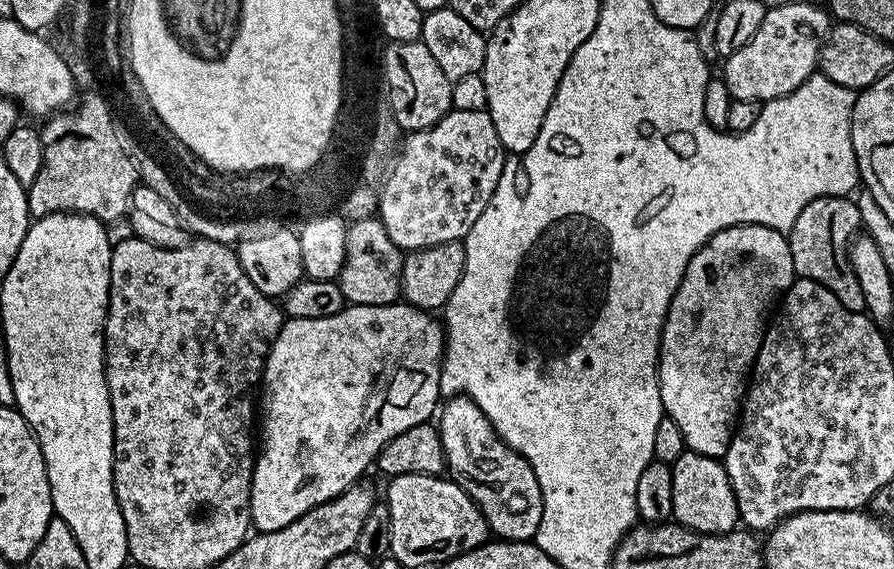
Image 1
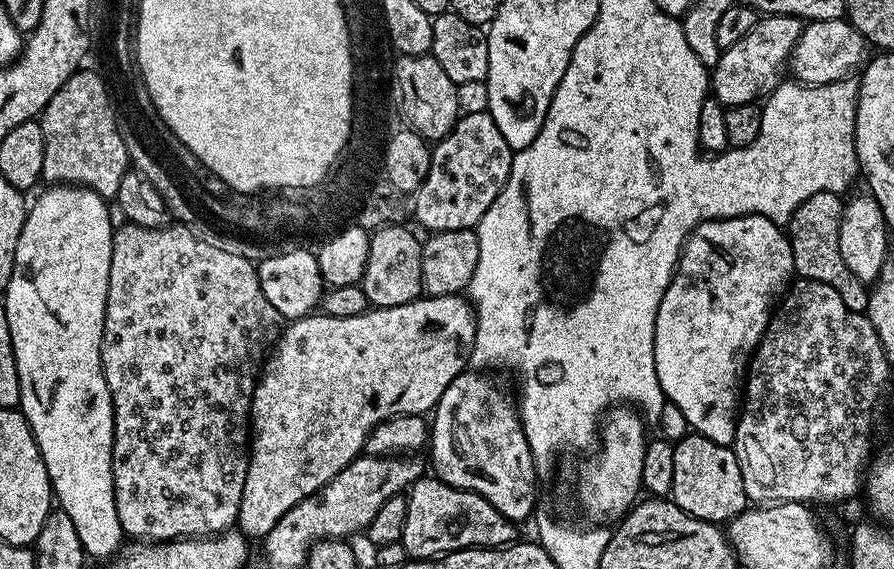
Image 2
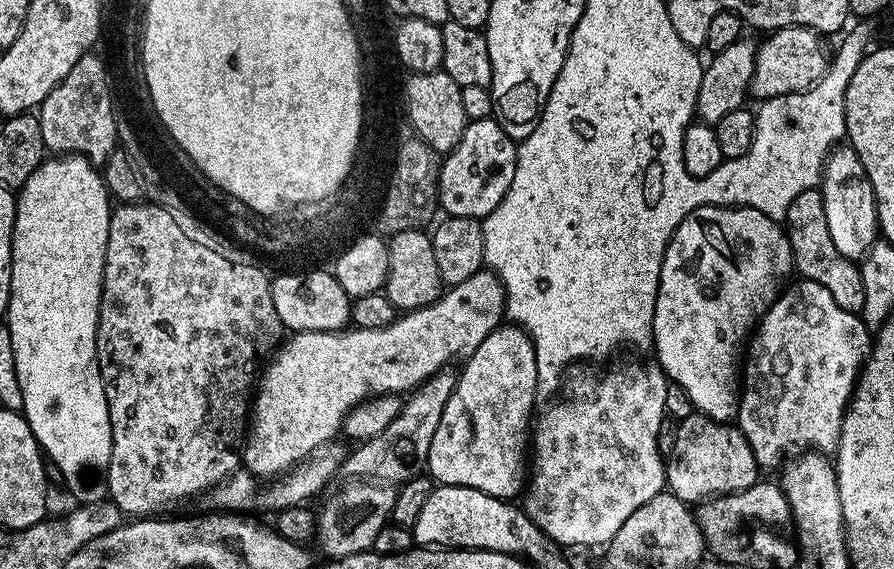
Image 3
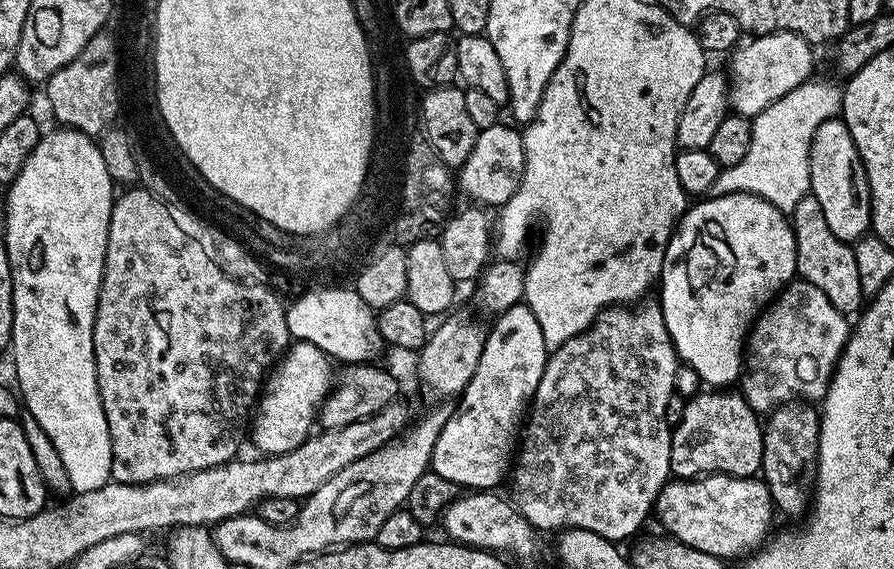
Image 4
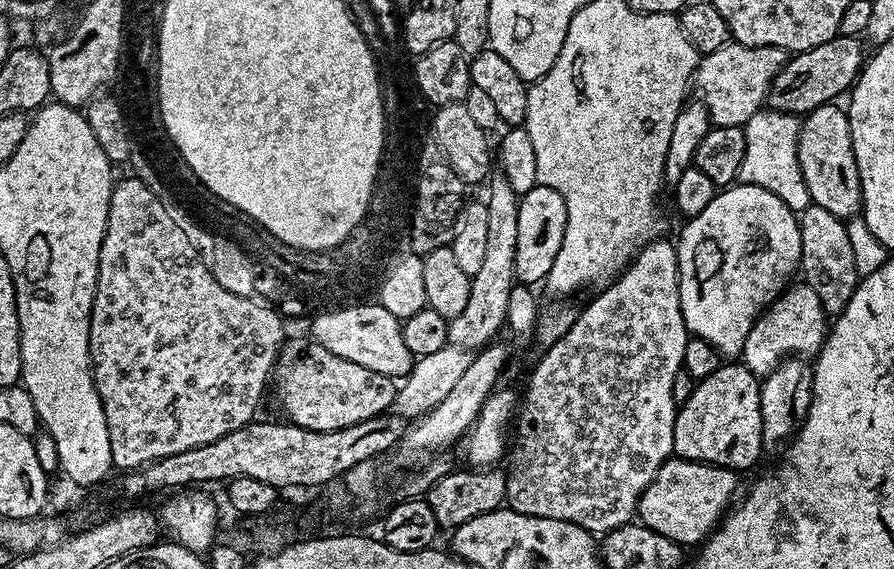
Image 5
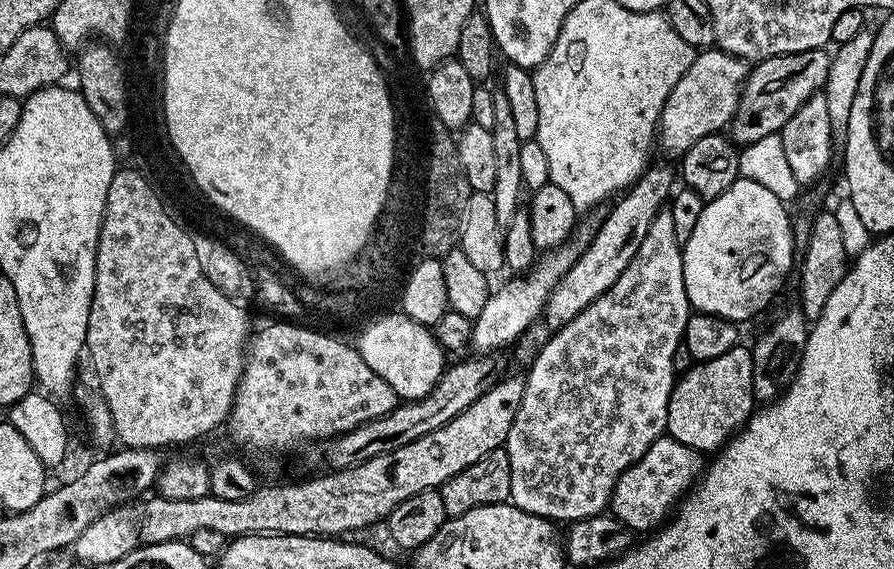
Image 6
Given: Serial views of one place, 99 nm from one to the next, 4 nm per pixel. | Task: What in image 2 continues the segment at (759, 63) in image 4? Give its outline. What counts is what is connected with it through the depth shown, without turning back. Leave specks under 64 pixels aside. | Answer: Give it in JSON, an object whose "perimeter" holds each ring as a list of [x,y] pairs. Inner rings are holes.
{"perimeter":[[[847,19],[813,20],[805,23],[794,46],[790,72],[796,75],[793,77],[801,84],[833,84],[849,79],[865,63],[869,52],[868,41],[862,34],[858,34],[858,30],[854,30],[854,26]]]}

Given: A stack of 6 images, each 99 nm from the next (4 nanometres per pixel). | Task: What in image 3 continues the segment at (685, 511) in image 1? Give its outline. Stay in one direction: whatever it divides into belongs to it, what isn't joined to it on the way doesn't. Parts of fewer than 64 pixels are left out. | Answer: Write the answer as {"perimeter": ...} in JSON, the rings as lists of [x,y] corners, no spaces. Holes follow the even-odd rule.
{"perimeter":[[[694,414],[679,421],[676,429],[678,438],[674,438],[674,450],[666,458],[666,484],[672,495],[683,500],[685,504],[696,506],[717,496],[744,492],[761,479],[762,470],[756,465],[754,452],[750,450],[750,444],[746,442],[746,438],[735,423],[711,420],[709,416]]]}

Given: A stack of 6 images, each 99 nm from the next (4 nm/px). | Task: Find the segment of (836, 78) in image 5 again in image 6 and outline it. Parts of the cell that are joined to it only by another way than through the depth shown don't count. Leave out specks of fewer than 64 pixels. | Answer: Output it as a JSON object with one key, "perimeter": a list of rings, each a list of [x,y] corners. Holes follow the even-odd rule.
{"perimeter":[[[827,47],[771,56],[759,61],[749,71],[748,79],[740,90],[740,101],[736,113],[732,116],[730,138],[738,146],[747,146],[758,142],[758,138],[766,138],[779,134],[798,114],[798,106],[810,97],[817,95],[826,82],[826,74],[830,74],[832,57]]]}

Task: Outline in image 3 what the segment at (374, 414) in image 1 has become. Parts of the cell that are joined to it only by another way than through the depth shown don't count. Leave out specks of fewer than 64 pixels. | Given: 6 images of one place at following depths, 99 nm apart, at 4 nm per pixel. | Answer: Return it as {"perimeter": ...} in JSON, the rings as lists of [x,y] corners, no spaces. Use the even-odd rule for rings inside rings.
{"perimeter":[[[481,270],[478,274],[474,274],[470,278],[466,278],[466,282],[458,282],[451,285],[441,295],[440,299],[435,300],[430,306],[419,308],[413,312],[406,312],[397,315],[395,322],[390,326],[382,326],[381,328],[358,328],[353,327],[351,330],[341,330],[338,332],[298,332],[289,335],[277,347],[274,355],[267,361],[266,367],[263,369],[262,375],[258,380],[258,387],[254,392],[254,403],[250,408],[250,435],[246,440],[246,447],[242,452],[242,464],[247,471],[251,472],[257,478],[275,478],[284,475],[288,469],[293,468],[295,464],[301,464],[306,457],[314,450],[318,450],[324,444],[333,443],[337,439],[336,435],[341,435],[344,427],[344,420],[348,416],[348,411],[355,408],[364,400],[370,400],[373,396],[390,396],[393,394],[408,394],[413,389],[425,384],[435,372],[445,371],[449,367],[451,360],[463,362],[469,356],[474,354],[474,350],[478,350],[478,346],[482,346],[482,341],[486,339],[486,334],[490,334],[499,328],[506,316],[506,297],[504,295],[504,284],[500,277],[491,270]]]}

